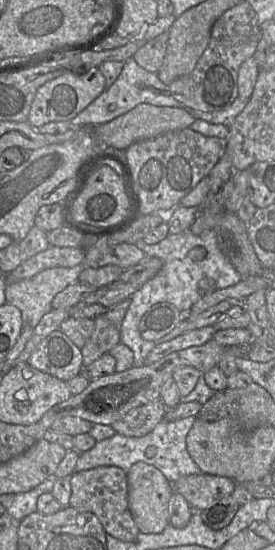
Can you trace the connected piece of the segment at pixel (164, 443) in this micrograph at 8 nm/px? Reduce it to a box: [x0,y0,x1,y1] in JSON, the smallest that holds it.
[74,417,200,483]

